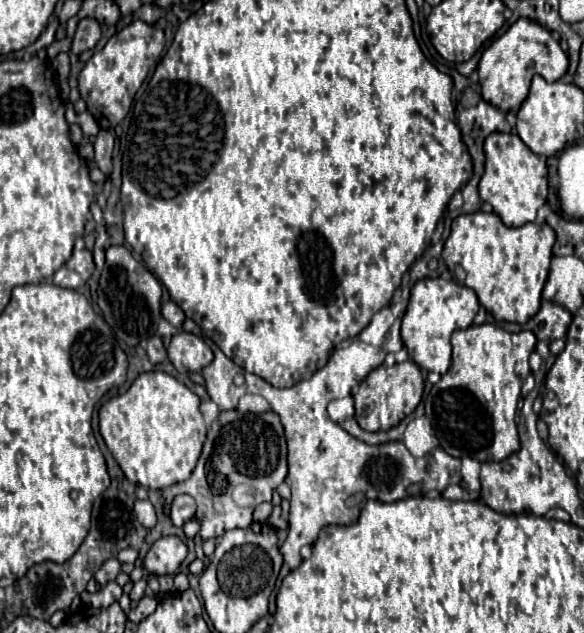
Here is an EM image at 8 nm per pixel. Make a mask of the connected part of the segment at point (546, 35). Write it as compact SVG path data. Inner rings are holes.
M518 19L502 37L498 37L484 53L478 63L480 89L484 101L496 105L500 111L512 111L522 105L528 95L528 87L534 75L544 77L548 83L558 81L568 69L568 57L552 39L550 31L530 19ZM534 65L534 69L528 69Z

